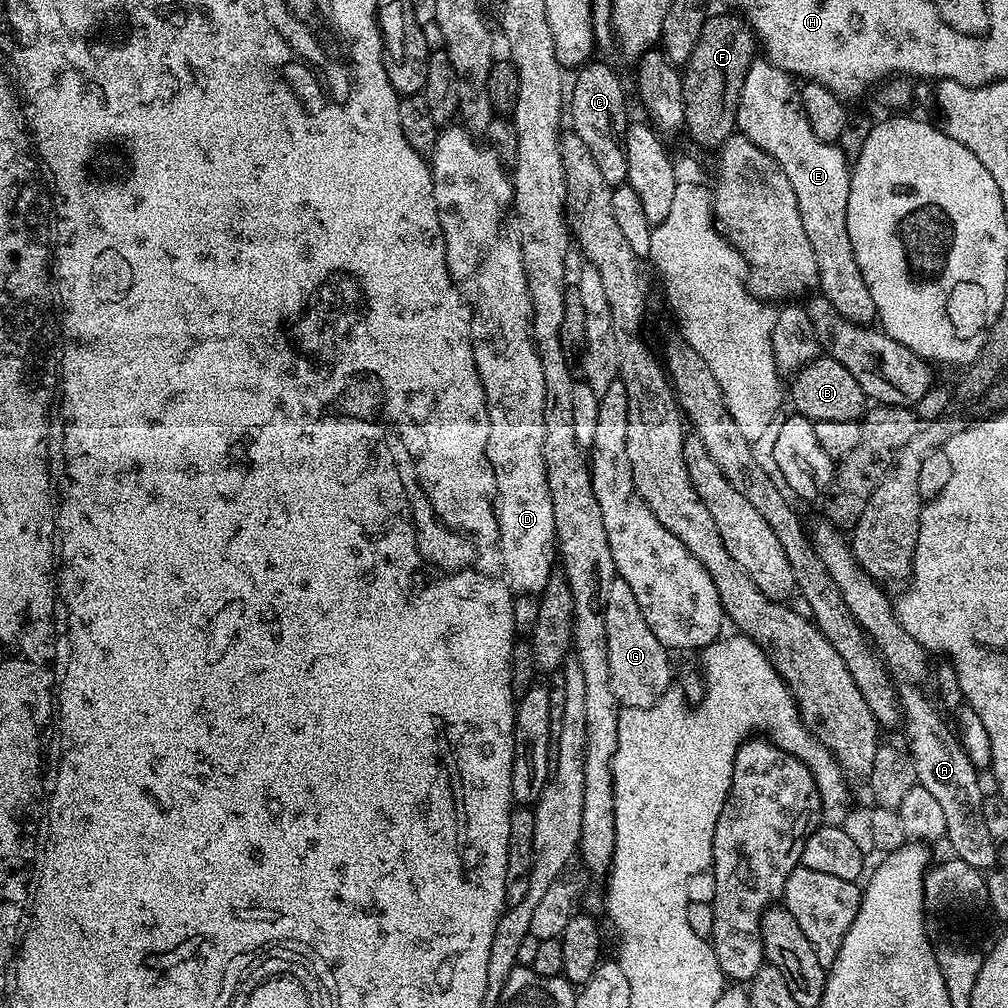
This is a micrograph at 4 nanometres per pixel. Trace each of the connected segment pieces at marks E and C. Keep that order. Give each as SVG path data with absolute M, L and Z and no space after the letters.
M767 58L753 59L742 82L742 94L736 111L736 127L739 135L754 142L754 146L758 146L766 154L770 154L770 158L774 158L774 162L782 166L786 178L790 178L790 186L794 186L794 194L798 198L798 214L802 214L802 226L806 229L806 238L810 238L810 247L814 250L814 258L818 262L819 291L842 318L852 324L871 325L877 319L874 298L870 298L870 290L862 278L862 270L858 270L854 246L850 246L850 230L846 230L846 202L850 198L852 181L850 161L844 157L844 151L839 146L822 142L822 138L818 138L818 134L810 130L806 110L802 110L800 89L792 73L783 72Z
M589 62L575 73L577 84L570 88L571 131L582 138L586 150L594 158L602 178L610 186L623 184L628 179L626 154L624 153L624 129L630 123L628 104L624 101L624 88L620 76L608 64Z

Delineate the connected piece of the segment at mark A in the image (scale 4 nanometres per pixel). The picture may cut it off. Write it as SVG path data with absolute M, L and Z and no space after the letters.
M904 686L898 692L902 729L908 735L906 751L914 762L916 779L926 790L930 790L930 794L934 794L934 798L938 798L942 815L946 817L944 835L946 844L952 847L951 855L966 862L966 866L981 870L995 869L998 845L994 838L990 838L982 818L982 802L986 792L980 789L981 773L972 765L970 758L966 758L966 750L962 750L960 737L950 727L949 721L947 724L940 717L937 705L931 699L928 701L920 691L916 686Z

